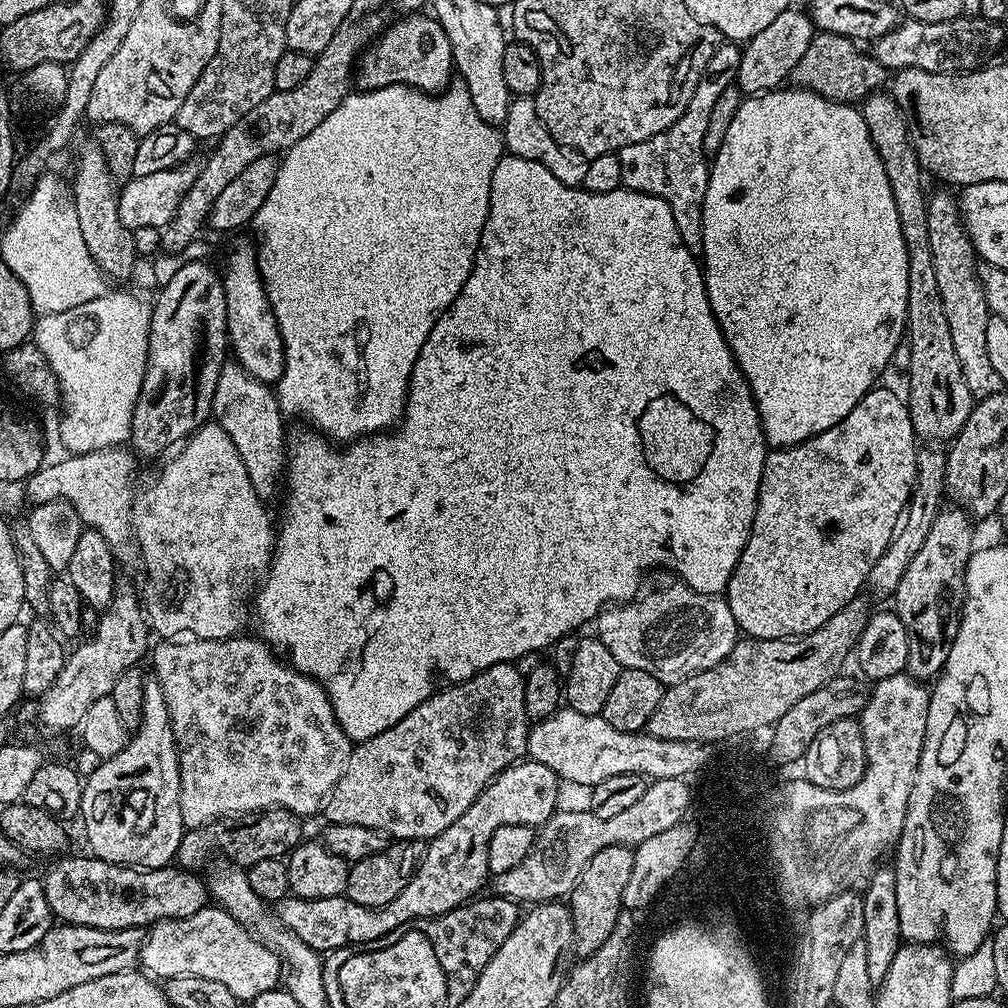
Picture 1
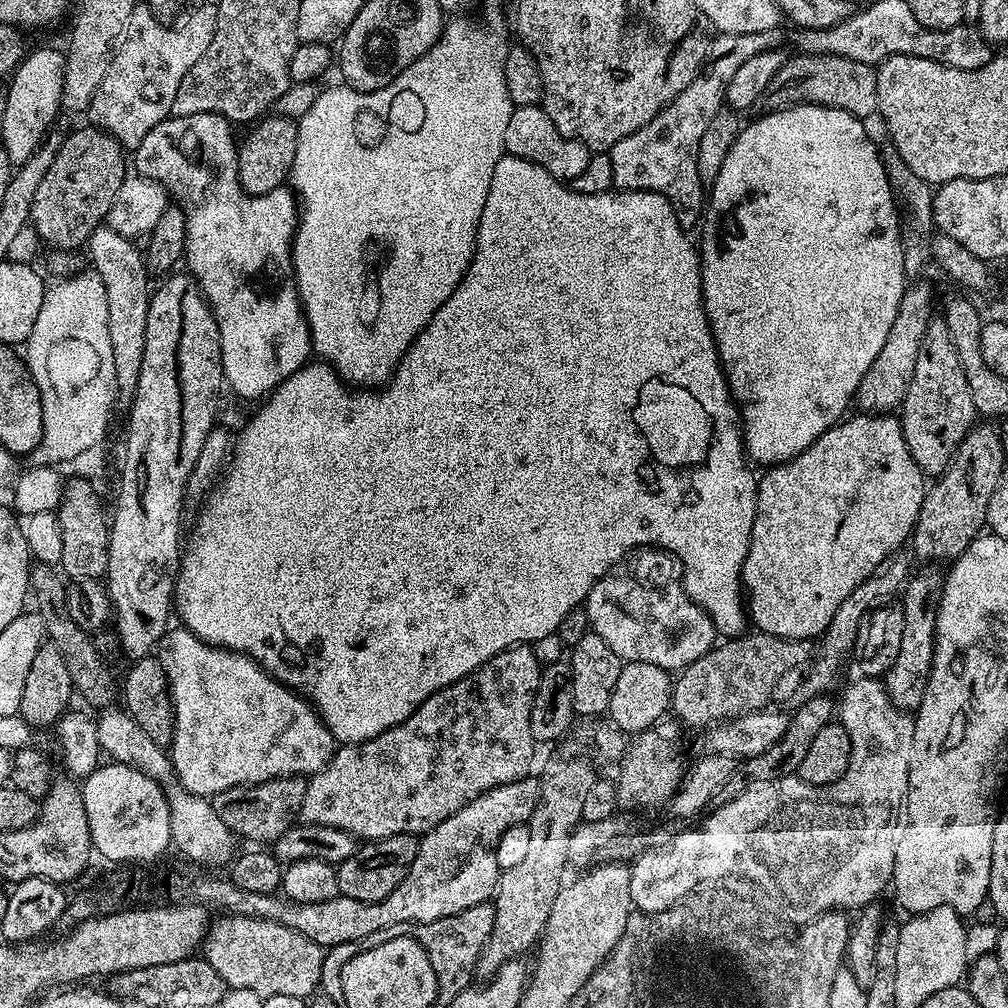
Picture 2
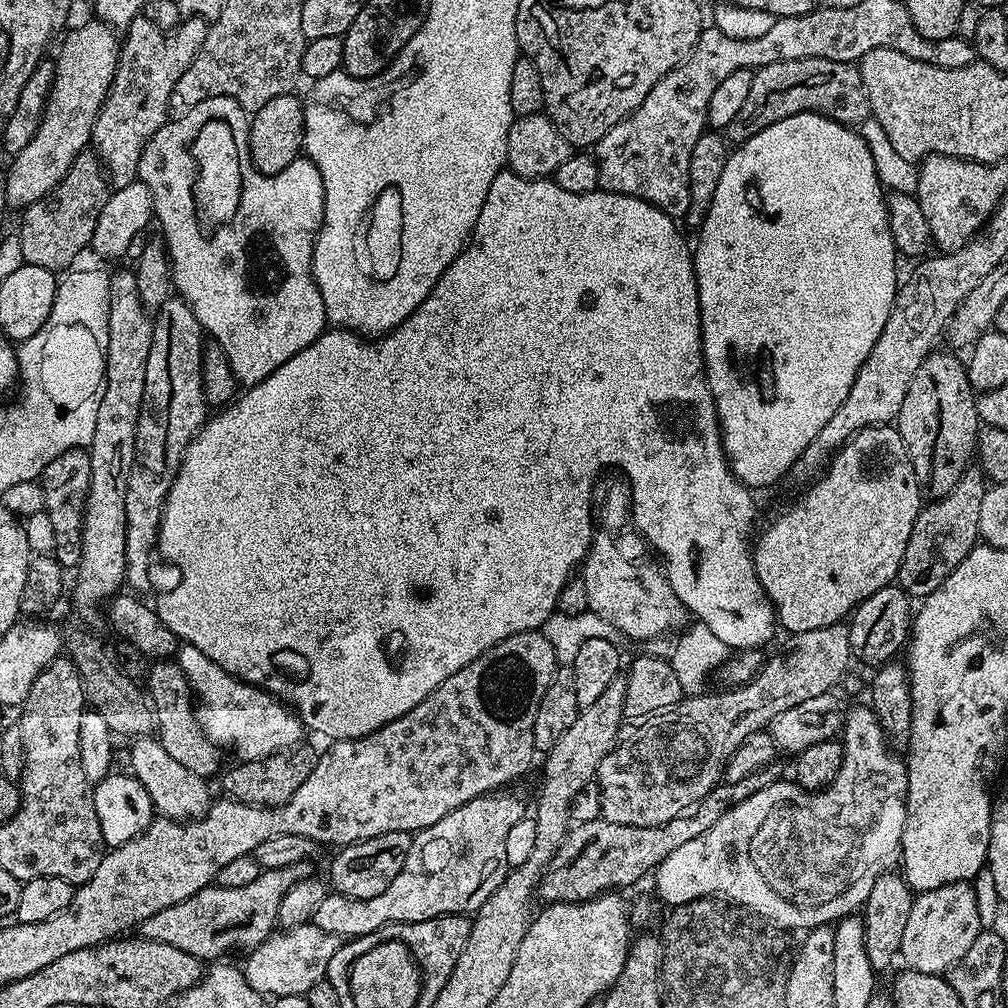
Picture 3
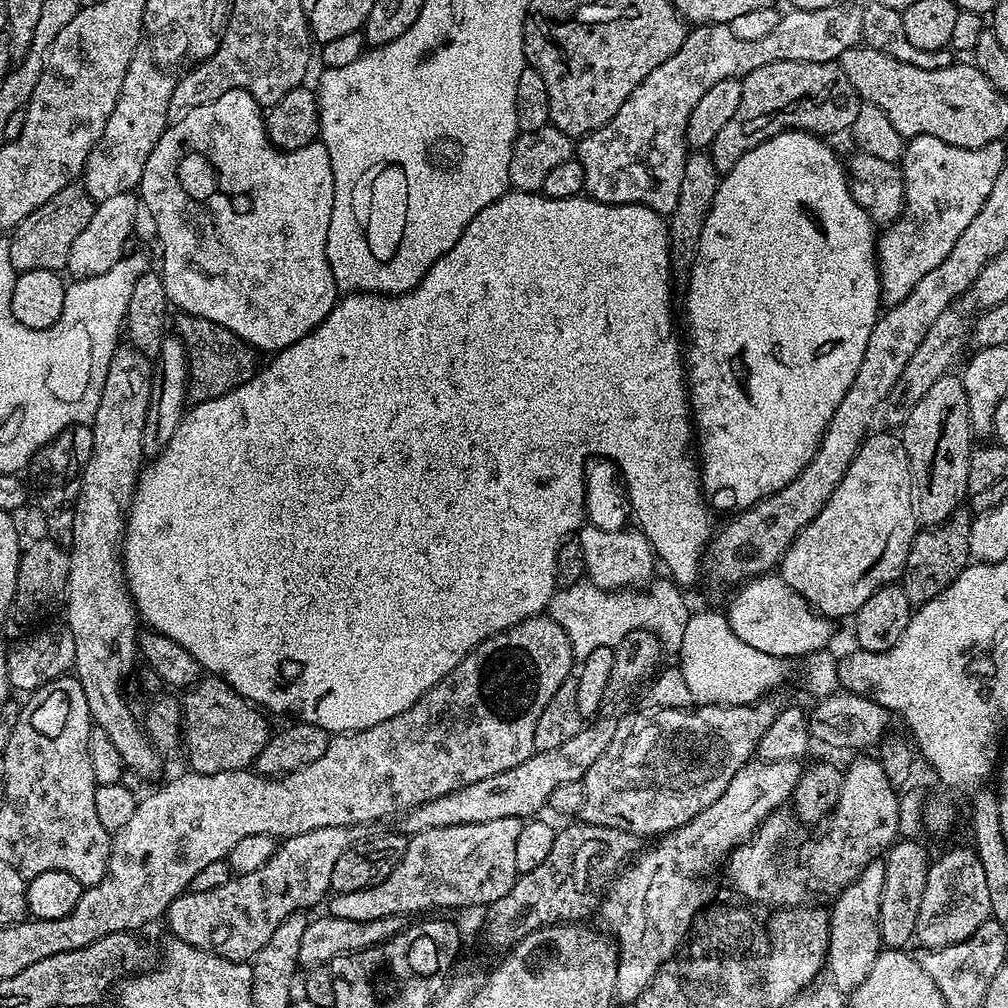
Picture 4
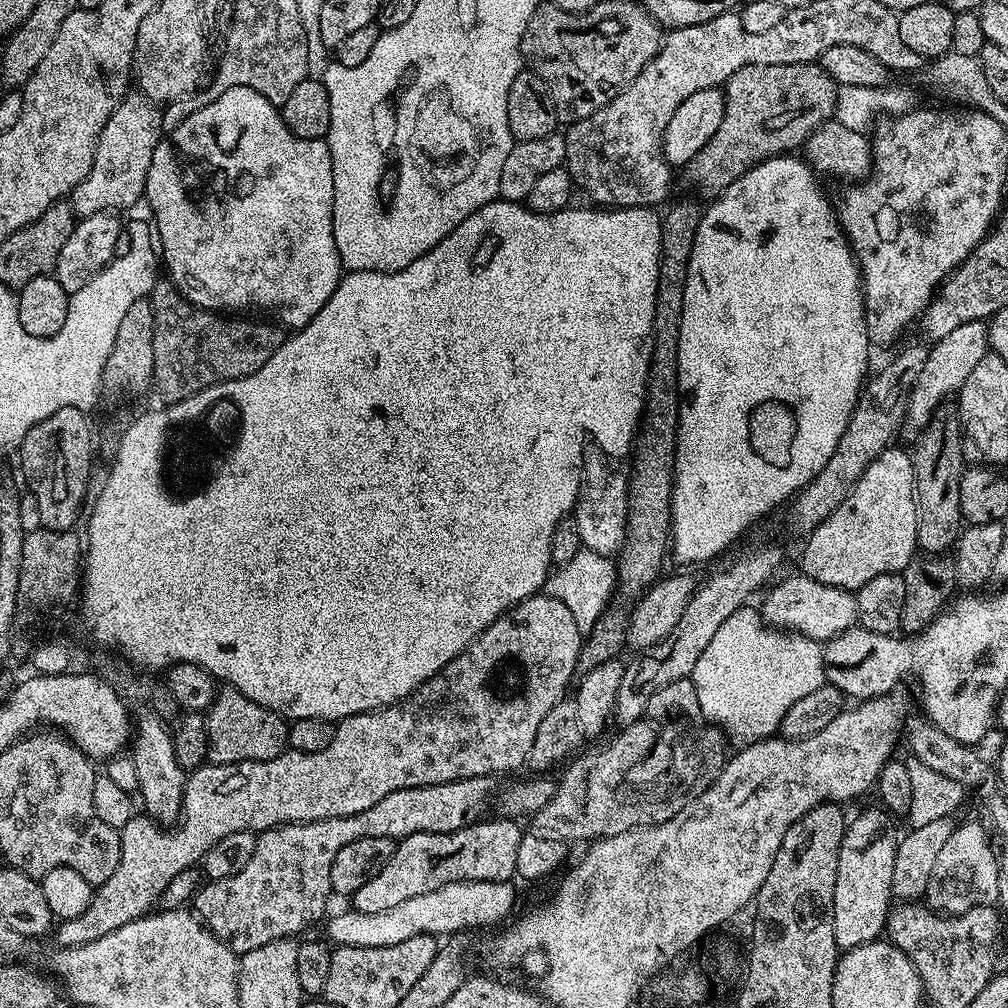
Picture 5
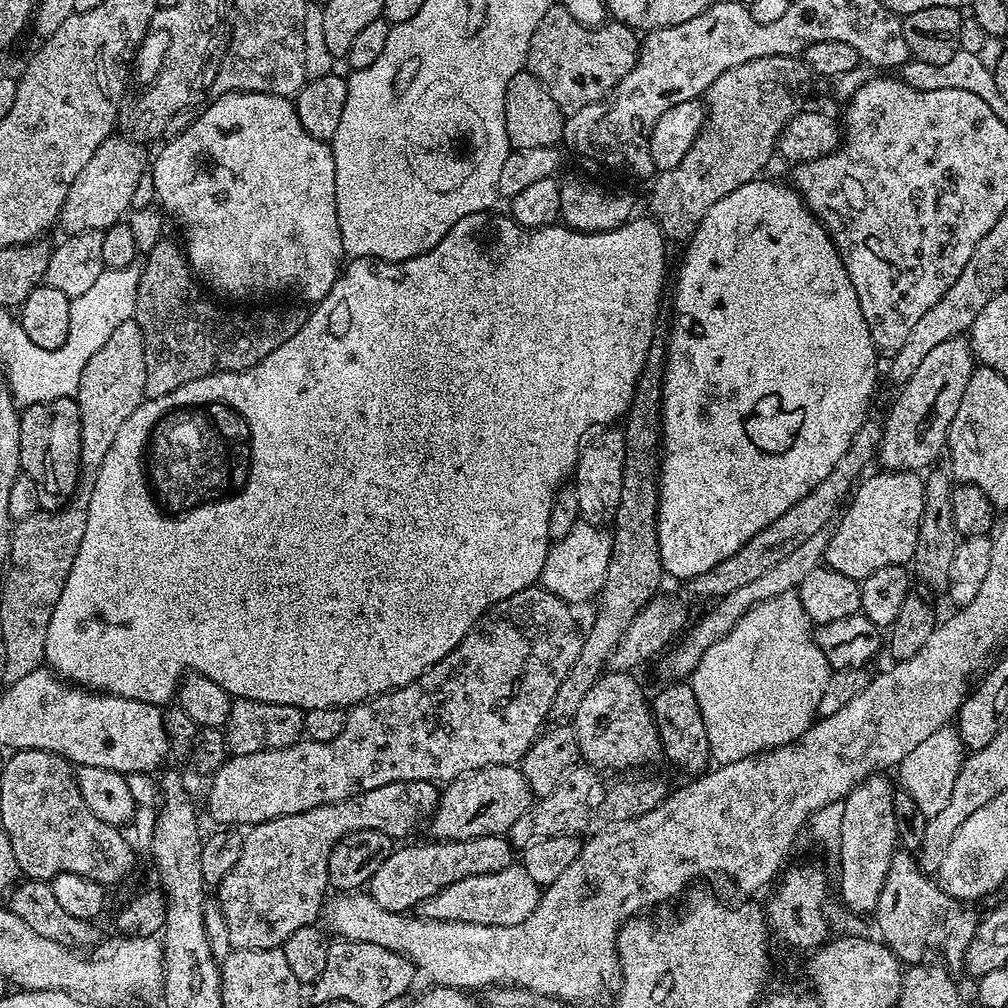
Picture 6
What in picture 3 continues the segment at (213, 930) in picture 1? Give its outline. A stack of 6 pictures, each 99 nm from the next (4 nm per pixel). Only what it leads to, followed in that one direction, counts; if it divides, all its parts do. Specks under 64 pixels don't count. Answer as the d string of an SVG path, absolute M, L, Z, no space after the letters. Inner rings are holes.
M311 922L273 931L258 947L251 949L242 971L250 986L263 996L307 995L311 986L327 977L330 960L341 948L343 939Z

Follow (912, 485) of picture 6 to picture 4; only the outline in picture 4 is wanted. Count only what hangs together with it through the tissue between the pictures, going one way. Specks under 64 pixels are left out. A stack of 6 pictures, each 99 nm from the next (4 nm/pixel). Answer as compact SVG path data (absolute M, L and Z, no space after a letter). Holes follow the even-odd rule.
M888 432L869 435L850 462L842 482L830 494L826 506L797 534L780 560L778 575L821 615L855 617L863 603L879 588L895 585L908 567L910 546L918 531L912 471L904 441Z

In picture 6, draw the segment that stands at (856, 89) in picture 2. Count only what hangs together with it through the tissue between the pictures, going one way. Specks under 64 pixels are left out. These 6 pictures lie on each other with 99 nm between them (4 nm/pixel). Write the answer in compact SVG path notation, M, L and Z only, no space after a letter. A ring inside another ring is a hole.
M795 56L754 58L714 78L714 82L702 97L706 105L706 115L698 138L694 138L694 144L690 146L690 150L686 150L686 156L682 158L682 162L678 162L678 166L674 166L674 170L661 172L651 181L652 197L648 200L649 206L652 207L650 216L669 241L687 241L695 234L702 218L706 218L706 210L710 210L710 206L714 206L718 198L726 198L730 190L746 186L746 182L757 179L763 173L760 171L771 162L772 156L774 157L780 132L795 118L796 113L805 107L804 83L807 80L810 80L808 67L804 65L803 59Z

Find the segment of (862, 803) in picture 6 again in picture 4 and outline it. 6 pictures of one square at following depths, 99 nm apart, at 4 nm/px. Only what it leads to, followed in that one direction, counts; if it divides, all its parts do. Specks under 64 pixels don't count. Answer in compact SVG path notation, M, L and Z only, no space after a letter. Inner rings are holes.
M869 862L849 888L844 888L830 904L828 918L828 958L826 972L839 992L850 994L870 974L877 952L881 951L878 906L882 906L884 865Z

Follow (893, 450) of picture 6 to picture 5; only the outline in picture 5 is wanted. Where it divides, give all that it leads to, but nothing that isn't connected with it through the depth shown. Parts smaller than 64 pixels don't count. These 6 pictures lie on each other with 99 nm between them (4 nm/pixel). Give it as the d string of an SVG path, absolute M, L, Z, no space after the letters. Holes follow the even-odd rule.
M983 320L974 322L962 322L946 338L935 341L928 348L928 357L918 374L918 378L912 387L912 393L908 396L908 409L904 415L904 428L916 428L923 430L927 428L932 420L932 415L941 404L959 393L962 382L966 382L974 366L985 354L990 351L988 346L988 325Z

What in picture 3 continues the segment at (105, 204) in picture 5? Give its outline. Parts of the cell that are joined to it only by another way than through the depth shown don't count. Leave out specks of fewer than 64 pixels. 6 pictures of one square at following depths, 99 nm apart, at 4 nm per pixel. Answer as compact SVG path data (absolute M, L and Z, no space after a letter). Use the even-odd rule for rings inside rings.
M144 14L135 16L129 22L128 27L123 29L114 82L110 86L106 102L92 127L91 147L103 164L113 189L125 188L127 184L137 183L138 162L142 158L142 150L148 145L150 138L154 138L157 130L169 119L170 94L174 90L178 78L182 78L182 74L188 69L190 62L194 62L209 30L209 25L203 19L188 18L185 19L188 21L173 36L167 36L154 21L147 20L146 17L147 15Z

